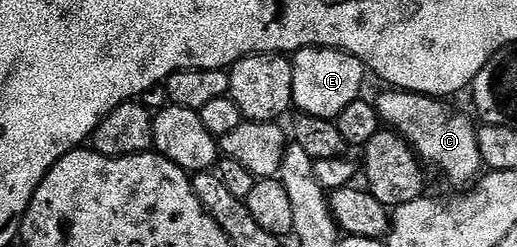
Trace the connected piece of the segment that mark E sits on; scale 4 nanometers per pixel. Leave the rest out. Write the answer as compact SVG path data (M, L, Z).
M309 46L297 50L292 55L293 109L308 116L337 120L340 112L348 108L348 104L363 97L362 85L366 78L368 79L366 67L348 52L333 50L327 46Z

